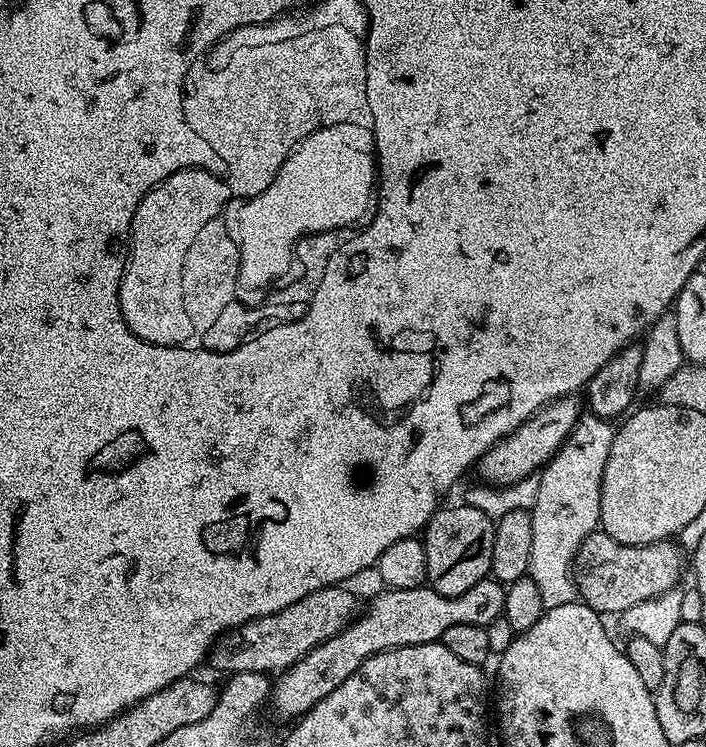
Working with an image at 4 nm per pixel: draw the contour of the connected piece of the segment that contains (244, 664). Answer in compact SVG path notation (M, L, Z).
M329 586L322 590L314 590L314 594L306 594L306 598L294 602L294 606L286 606L286 610L266 614L262 618L251 620L225 632L212 645L207 663L212 664L214 671L224 672L223 674L233 672L279 674L306 654L310 654L314 646L334 638L334 634L338 634L347 624L351 624L357 615L356 596L348 586Z

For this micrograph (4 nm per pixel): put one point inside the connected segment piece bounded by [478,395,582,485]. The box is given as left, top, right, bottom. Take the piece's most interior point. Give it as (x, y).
(524, 452)

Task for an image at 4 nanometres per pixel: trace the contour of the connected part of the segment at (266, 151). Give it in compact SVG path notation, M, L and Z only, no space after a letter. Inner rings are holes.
M309 7L295 14L277 16L266 24L242 26L218 41L192 65L184 80L184 123L189 128L195 126L212 141L211 155L224 163L228 171L226 181L233 197L262 194L262 190L274 182L292 149L320 128L353 123L371 129L371 102L352 100L352 80L336 80L336 76L340 76L340 64L348 64L348 40L356 44L356 24L352 24L352 20L316 20L316 11ZM274 102L280 102L278 124L256 118L268 116L268 110L272 112L272 106L276 106ZM324 107L332 108L332 116L316 116L316 108Z

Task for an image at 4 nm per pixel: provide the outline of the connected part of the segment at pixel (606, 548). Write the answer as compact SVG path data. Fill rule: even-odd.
M602 530L590 533L582 542L576 555L574 579L579 599L590 605L596 612L607 614L616 612L622 614L630 610L630 606L638 606L647 600L653 600L664 592L671 592L680 580L680 552L675 543L659 540L657 544L623 544Z

